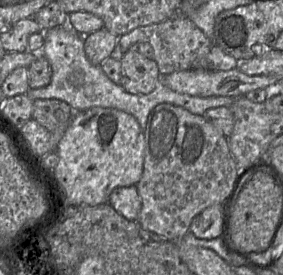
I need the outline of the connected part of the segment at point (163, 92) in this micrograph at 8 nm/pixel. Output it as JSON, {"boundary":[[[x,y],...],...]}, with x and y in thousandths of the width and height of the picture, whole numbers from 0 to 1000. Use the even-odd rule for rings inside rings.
{"boundary":[[[205,95],[152,113],[152,175],[145,200],[170,218],[184,258],[177,302],[134,324],[102,320],[88,345],[110,360],[201,360],[244,378],[261,407],[297,404],[329,389],[396,393],[466,418],[495,451],[502,476],[512,462],[527,407],[558,378],[597,375],[636,385],[693,418],[724,411],[763,389],[813,389],[830,356],[806,349],[707,353],[622,335],[565,295],[551,320],[516,345],[477,345],[442,331],[424,309],[399,302],[364,262],[353,236],[325,233],[297,185],[293,131],[269,113],[237,113]]]}

